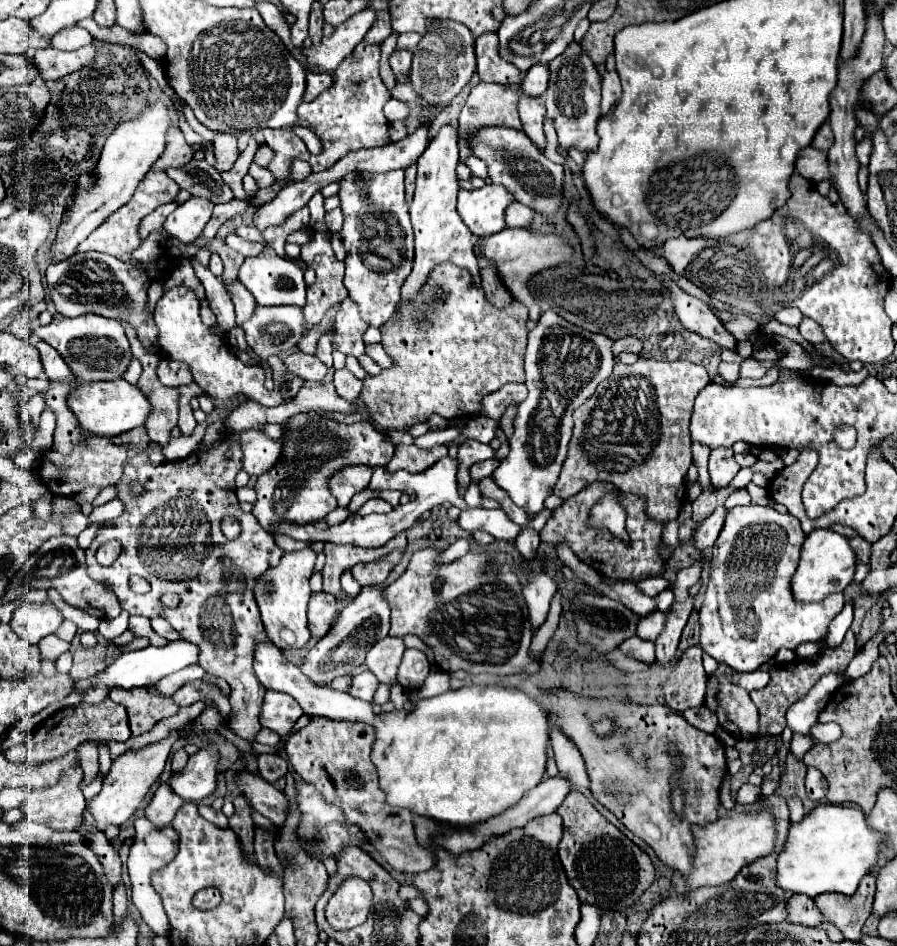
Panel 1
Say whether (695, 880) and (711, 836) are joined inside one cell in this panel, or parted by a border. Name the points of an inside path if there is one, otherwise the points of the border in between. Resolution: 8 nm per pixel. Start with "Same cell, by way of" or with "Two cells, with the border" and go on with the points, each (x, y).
Same cell, by way of (714, 866)

